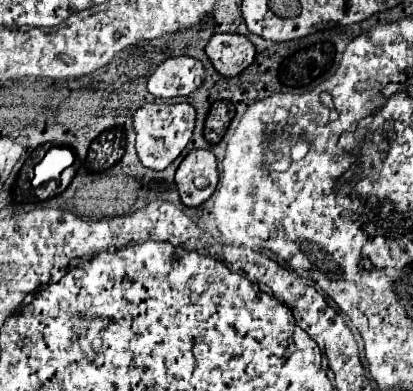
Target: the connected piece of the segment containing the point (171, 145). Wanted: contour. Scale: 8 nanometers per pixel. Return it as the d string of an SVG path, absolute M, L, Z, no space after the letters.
M146 104L134 114L134 130L136 130L136 150L138 158L146 168L164 170L170 162L174 162L186 144L192 138L196 122L196 110L190 104Z

